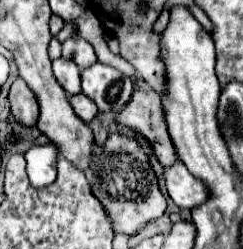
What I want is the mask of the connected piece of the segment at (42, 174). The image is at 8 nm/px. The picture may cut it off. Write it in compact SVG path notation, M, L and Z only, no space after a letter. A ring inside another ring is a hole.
M52 143L48 145L34 145L32 149L26 151L26 161L28 161L28 167L26 167L26 173L28 173L28 179L34 187L42 189L46 185L52 185L56 181L56 157L58 157L58 151Z

